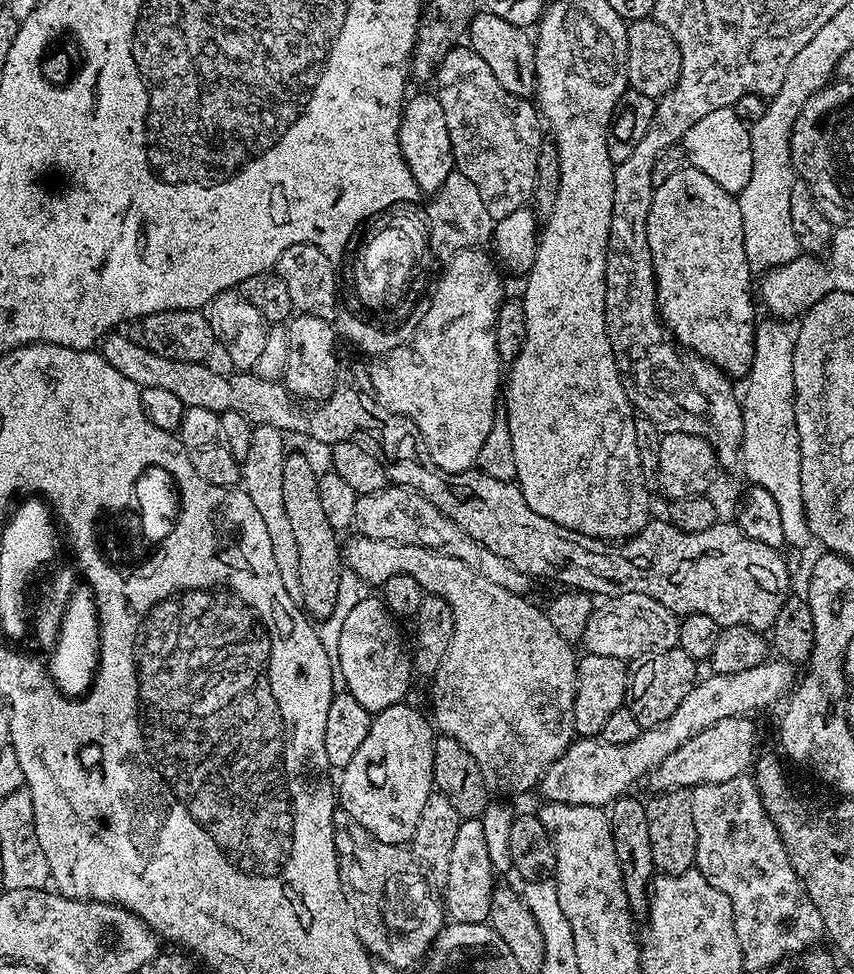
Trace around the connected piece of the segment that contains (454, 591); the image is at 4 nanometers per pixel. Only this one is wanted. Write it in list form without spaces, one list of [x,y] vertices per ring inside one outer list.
[[[359,534],[353,535],[353,537],[349,544],[345,543],[343,545],[342,556],[346,561],[347,567],[361,576],[365,585],[372,586],[372,584],[376,584],[376,586],[382,586],[387,580],[394,578],[394,574],[410,574],[424,588],[425,593],[441,596],[450,606],[452,617],[454,618],[454,630],[450,638],[450,646],[446,650],[446,654],[440,663],[440,669],[437,670],[434,677],[436,685],[432,688],[432,712],[430,711],[430,716],[434,721],[435,727],[443,735],[452,736],[458,742],[462,742],[462,746],[466,746],[466,750],[470,750],[474,762],[478,762],[478,766],[482,770],[488,785],[495,791],[496,788],[500,791],[497,793],[510,794],[506,792],[528,792],[531,788],[535,789],[539,785],[540,777],[543,776],[544,771],[571,746],[576,736],[574,698],[576,697],[576,662],[578,656],[577,653],[572,653],[573,645],[564,640],[562,634],[551,624],[548,613],[543,607],[535,608],[530,601],[524,600],[528,598],[525,598],[521,593],[506,590],[502,586],[490,582],[490,578],[482,578],[482,574],[478,574],[478,570],[466,566],[466,562],[462,562],[458,558],[450,558],[446,554],[436,552],[433,548],[423,548],[413,544],[399,544],[389,540],[375,540]]]

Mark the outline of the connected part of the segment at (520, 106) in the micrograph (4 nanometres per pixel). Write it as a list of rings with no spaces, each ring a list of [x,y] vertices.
[[[470,46],[449,49],[437,68],[434,82],[438,84],[436,95],[442,104],[446,128],[450,133],[453,165],[477,187],[492,221],[506,218],[507,215],[514,214],[515,210],[525,207],[536,188],[538,154],[544,145],[544,126],[535,103],[527,97],[510,94],[499,85],[490,66]]]

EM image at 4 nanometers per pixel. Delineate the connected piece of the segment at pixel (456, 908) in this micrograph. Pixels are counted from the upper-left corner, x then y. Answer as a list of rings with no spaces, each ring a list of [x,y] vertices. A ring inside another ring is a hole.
[[[480,818],[461,819],[458,835],[454,837],[454,846],[450,849],[446,871],[448,871],[448,889],[442,892],[442,899],[446,905],[447,919],[458,924],[485,923],[492,915],[490,902],[494,887],[494,879],[492,880],[494,869]]]

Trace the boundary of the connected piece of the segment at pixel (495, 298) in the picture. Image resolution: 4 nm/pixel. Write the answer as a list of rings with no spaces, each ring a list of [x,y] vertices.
[[[483,247],[479,248],[463,248],[460,252],[451,253],[450,260],[452,265],[445,270],[435,281],[436,293],[431,293],[428,301],[428,309],[422,318],[422,322],[417,326],[416,332],[412,335],[411,340],[407,343],[400,343],[397,348],[385,352],[383,356],[375,357],[367,365],[368,373],[372,379],[372,389],[376,391],[376,397],[394,412],[399,412],[402,416],[408,416],[410,422],[414,422],[414,426],[420,431],[420,437],[426,442],[426,446],[430,450],[430,458],[434,458],[434,462],[444,472],[467,472],[479,461],[480,451],[486,442],[486,438],[490,434],[490,430],[494,426],[494,422],[498,419],[496,412],[496,399],[502,396],[502,372],[500,376],[500,364],[502,357],[498,354],[498,346],[496,345],[496,310],[504,303],[506,293],[504,293],[504,280],[500,277],[501,269],[498,267],[497,261],[493,259],[487,251],[484,253]]]

